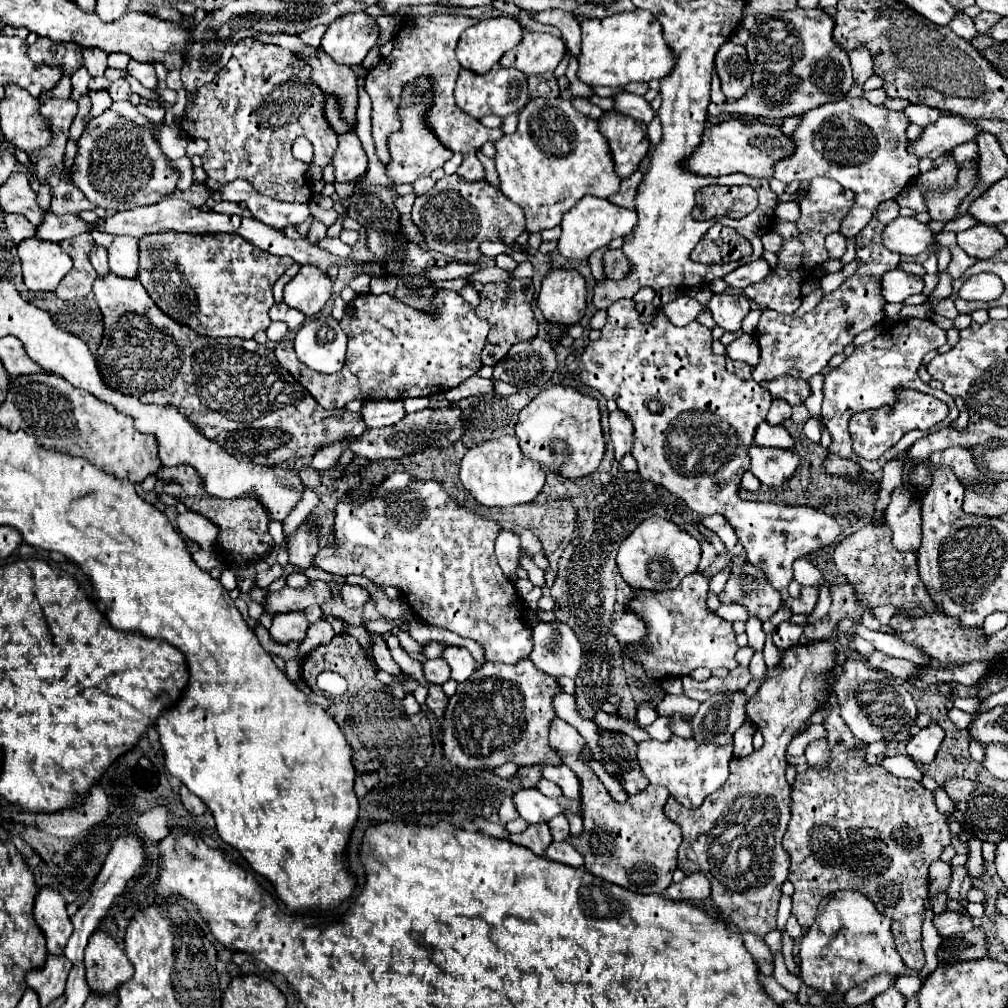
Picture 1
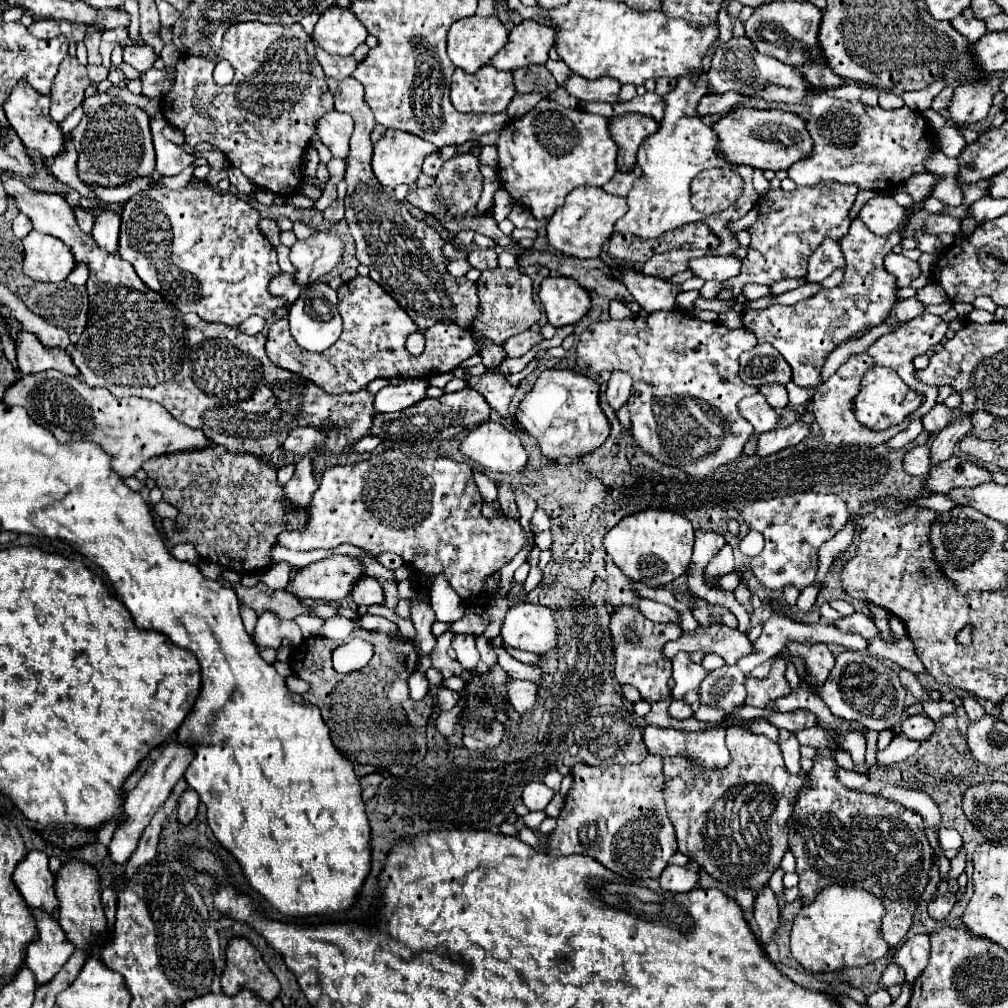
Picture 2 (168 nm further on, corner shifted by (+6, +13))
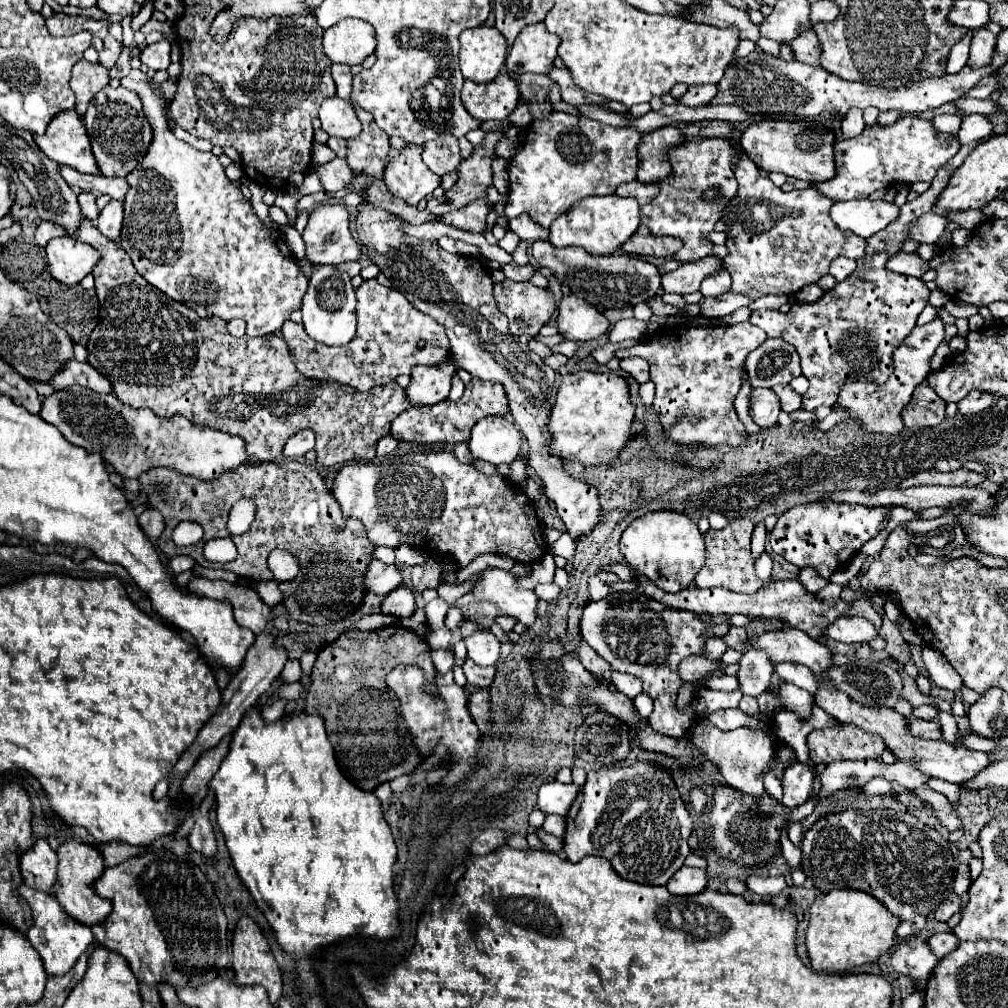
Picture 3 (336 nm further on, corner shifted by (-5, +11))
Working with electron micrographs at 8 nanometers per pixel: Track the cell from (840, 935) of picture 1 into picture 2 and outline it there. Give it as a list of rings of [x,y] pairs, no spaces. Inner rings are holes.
[[[828,886],[816,900],[796,914],[790,934],[792,956],[810,972],[834,972],[842,968],[866,966],[886,956],[890,946],[882,938],[882,902],[866,890]]]

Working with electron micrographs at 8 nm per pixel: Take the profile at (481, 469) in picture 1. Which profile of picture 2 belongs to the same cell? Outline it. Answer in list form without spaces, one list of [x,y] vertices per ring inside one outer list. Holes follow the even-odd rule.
[[[492,420],[474,426],[462,440],[460,452],[484,470],[506,474],[520,472],[528,460],[518,432]]]

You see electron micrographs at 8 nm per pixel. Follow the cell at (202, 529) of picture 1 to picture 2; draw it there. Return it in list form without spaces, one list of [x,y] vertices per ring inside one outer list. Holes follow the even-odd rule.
[[[158,502],[158,504],[154,504],[152,506],[152,510],[154,510],[154,514],[156,516],[160,516],[160,518],[178,518],[178,514],[174,514],[174,506],[170,506],[168,502]]]

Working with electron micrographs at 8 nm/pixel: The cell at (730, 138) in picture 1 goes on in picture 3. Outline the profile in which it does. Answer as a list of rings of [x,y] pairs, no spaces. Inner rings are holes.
[[[761,120],[751,124],[741,134],[741,148],[765,172],[783,172],[797,180],[821,182],[835,176],[833,160],[835,134],[821,124],[807,120]]]

